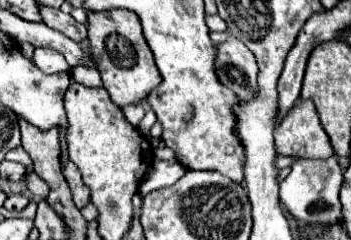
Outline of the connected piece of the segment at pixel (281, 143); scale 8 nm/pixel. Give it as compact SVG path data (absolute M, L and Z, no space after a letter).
M310 100L296 104L286 114L282 126L274 130L274 142L278 156L292 156L296 160L326 160L334 156L328 134Z

